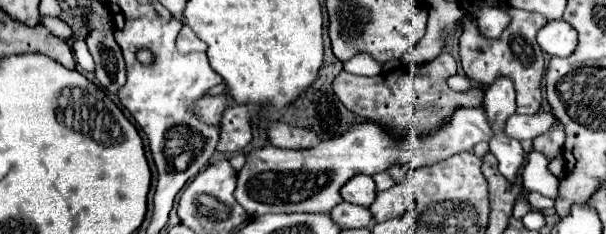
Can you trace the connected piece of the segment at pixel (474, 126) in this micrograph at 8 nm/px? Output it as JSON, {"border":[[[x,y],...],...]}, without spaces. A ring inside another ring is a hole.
{"border":[[[482,107],[461,108],[461,110],[457,110],[457,112],[449,118],[447,126],[443,126],[443,130],[437,130],[435,134],[431,134],[431,136],[427,136],[427,138],[423,138],[423,140],[417,138],[413,144],[393,140],[387,132],[383,132],[381,126],[375,126],[375,122],[361,122],[361,124],[357,124],[357,126],[351,126],[351,130],[349,130],[347,134],[343,134],[343,136],[339,136],[339,138],[331,138],[331,142],[321,142],[319,146],[315,146],[315,148],[311,148],[311,150],[279,150],[279,148],[275,148],[275,146],[265,146],[265,148],[259,148],[259,150],[249,150],[249,152],[247,152],[247,164],[245,164],[245,166],[241,168],[241,172],[239,172],[239,190],[235,190],[235,198],[237,198],[237,202],[247,210],[249,216],[263,216],[263,214],[267,214],[267,212],[273,212],[273,214],[279,214],[279,212],[313,212],[313,214],[327,214],[335,204],[339,204],[339,202],[343,200],[343,198],[339,198],[339,186],[343,186],[349,178],[353,178],[353,176],[357,176],[357,174],[369,174],[369,176],[373,176],[373,172],[383,172],[383,170],[387,170],[387,168],[393,166],[393,164],[409,164],[411,168],[437,164],[437,162],[441,162],[441,160],[445,160],[445,158],[449,158],[449,156],[453,156],[453,154],[457,154],[457,152],[473,150],[473,146],[475,146],[477,142],[489,142],[491,137],[492,130]]]}

